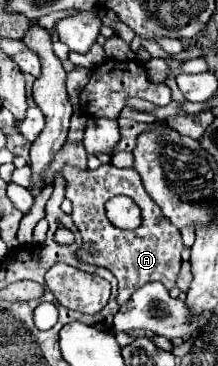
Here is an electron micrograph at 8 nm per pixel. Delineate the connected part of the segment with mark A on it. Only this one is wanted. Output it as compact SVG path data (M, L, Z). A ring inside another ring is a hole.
M100 165L96 171L90 169L74 169L64 167L64 177L68 181L66 197L72 201L72 221L80 229L84 243L78 251L82 261L88 261L90 265L100 265L112 271L112 275L118 279L118 297L116 301L124 305L134 289L140 289L144 283L160 281L166 289L172 289L178 281L180 263L182 263L182 239L176 225L170 225L166 221L164 213L150 201L150 195L146 193L138 173L134 169L118 169L114 165ZM114 195L128 195L136 201L136 205L142 209L142 225L136 231L120 231L118 227L110 225L104 203Z

